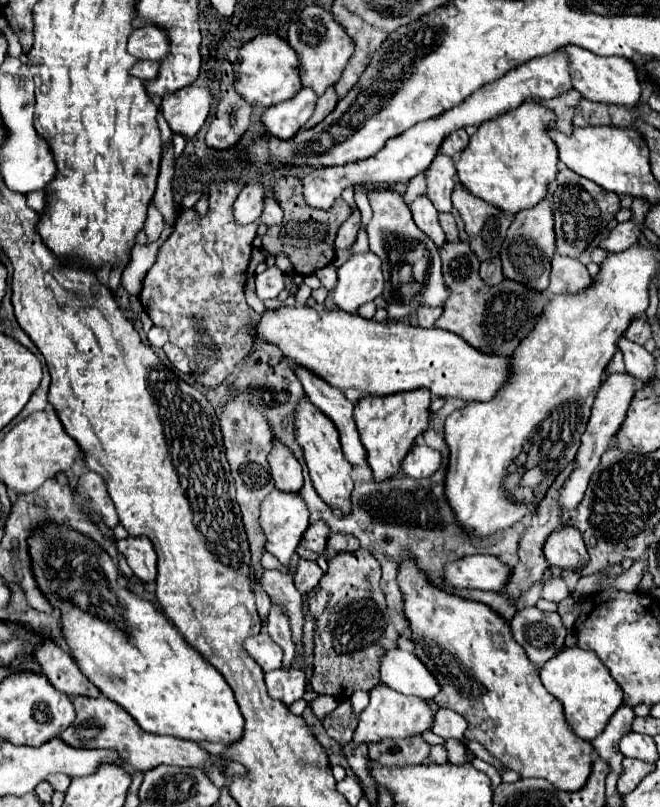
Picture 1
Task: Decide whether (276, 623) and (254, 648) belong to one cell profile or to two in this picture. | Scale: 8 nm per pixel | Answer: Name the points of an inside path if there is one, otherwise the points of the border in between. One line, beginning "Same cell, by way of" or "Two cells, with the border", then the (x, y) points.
Two cells, with the border (265, 630), (267, 631), (267, 634), (283, 649), (284, 658), (282, 661), (282, 667)

